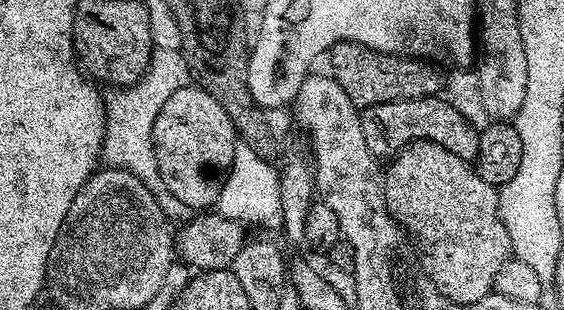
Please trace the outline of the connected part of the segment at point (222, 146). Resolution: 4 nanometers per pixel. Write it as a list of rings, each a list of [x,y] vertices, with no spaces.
[[[188,85],[178,89],[161,106],[151,139],[161,180],[174,197],[192,209],[214,208],[227,179],[227,170],[233,165],[237,142],[229,113],[209,93],[197,85]]]

